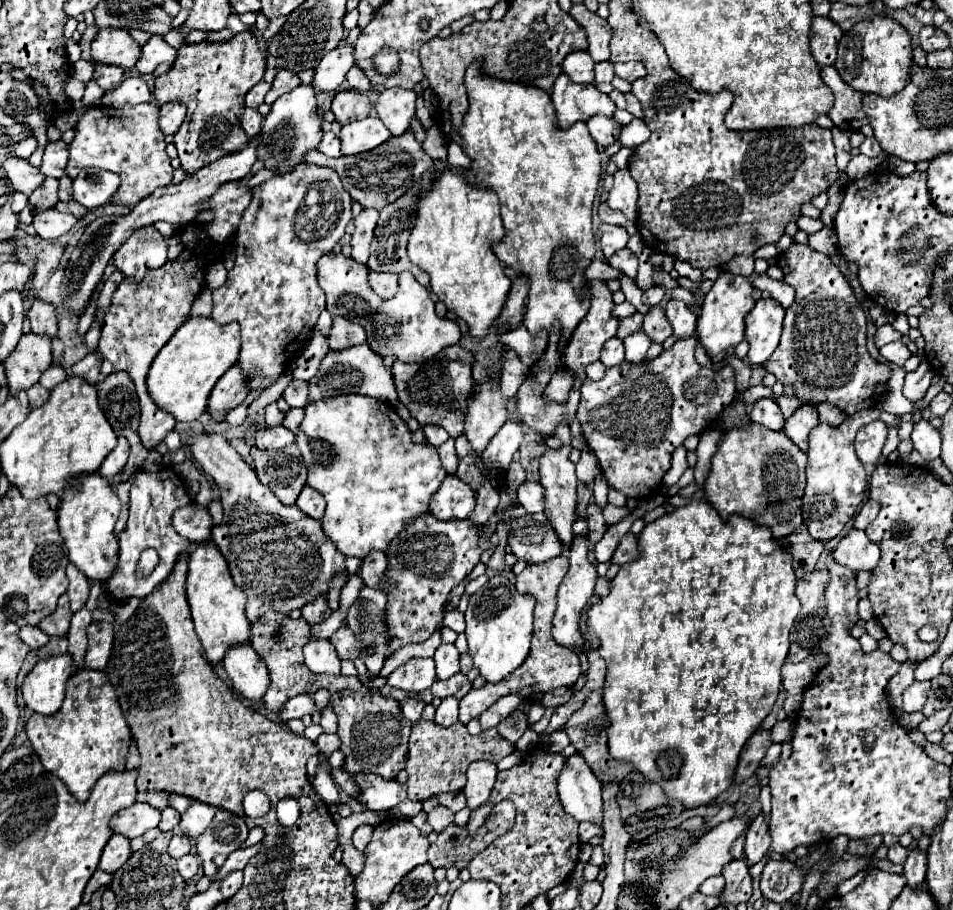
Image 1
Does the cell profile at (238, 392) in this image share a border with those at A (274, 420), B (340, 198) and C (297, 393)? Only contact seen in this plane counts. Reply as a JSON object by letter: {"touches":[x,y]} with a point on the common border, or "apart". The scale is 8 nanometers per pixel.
{"A":"apart","B":{"touches":[243,374]},"C":"apart"}

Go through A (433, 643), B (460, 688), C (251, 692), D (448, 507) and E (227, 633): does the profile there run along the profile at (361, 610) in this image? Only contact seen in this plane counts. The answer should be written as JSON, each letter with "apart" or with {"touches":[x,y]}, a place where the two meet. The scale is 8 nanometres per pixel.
{"A":{"touches":[382,665]},"B":"apart","C":"apart","D":"apart","E":"apart"}

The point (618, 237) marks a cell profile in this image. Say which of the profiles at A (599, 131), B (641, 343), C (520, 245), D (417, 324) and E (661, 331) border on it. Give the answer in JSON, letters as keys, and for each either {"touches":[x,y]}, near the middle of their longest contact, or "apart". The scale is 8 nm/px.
{"A":"apart","B":"apart","C":{"touches":[596,241]},"D":"apart","E":"apart"}

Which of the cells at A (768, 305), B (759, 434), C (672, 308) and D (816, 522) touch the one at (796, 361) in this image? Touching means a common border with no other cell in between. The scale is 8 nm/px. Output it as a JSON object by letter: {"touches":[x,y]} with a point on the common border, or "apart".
{"A":{"touches":[779,339]},"B":"apart","C":"apart","D":{"touches":[861,410]}}

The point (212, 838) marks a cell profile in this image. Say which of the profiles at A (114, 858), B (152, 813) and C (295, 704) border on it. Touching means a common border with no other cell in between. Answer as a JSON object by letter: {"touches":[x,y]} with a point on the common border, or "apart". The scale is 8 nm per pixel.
{"A":"apart","B":"apart","C":"apart"}

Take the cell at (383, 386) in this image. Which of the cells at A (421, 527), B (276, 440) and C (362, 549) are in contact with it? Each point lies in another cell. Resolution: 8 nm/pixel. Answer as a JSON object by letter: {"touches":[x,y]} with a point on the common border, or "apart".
{"A":"apart","B":"apart","C":{"touches":[359,394]}}

